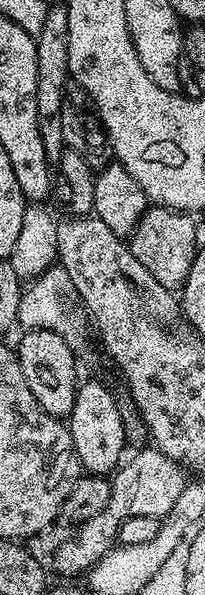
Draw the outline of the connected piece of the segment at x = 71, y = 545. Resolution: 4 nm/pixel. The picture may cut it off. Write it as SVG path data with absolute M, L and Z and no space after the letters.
M137 449L137 454L132 459L129 457L111 475L110 504L106 504L106 508L98 512L98 516L79 523L77 530L80 531L57 548L56 555L52 558L52 566L58 573L85 575L100 558L106 556L109 550L117 545L122 523L134 516L161 520L177 503L186 483L185 471L177 462L167 458L161 450L144 449Z

